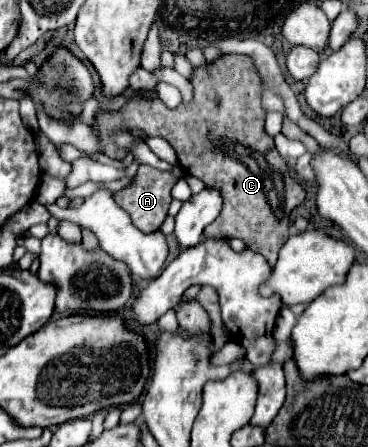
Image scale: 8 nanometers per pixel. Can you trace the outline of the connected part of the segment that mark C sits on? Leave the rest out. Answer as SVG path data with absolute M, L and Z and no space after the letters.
M224 54L214 62L196 66L190 76L194 96L178 108L168 108L156 94L136 94L118 112L102 112L94 132L102 142L104 154L124 158L126 152L116 148L104 134L118 126L136 128L144 136L160 136L176 150L178 164L186 174L204 180L206 186L218 188L224 198L220 216L206 226L204 236L242 238L250 250L262 254L270 266L276 264L278 252L288 240L290 212L304 200L306 192L292 180L288 164L278 156L274 140L264 132L264 110L260 106L260 74L246 54Z

